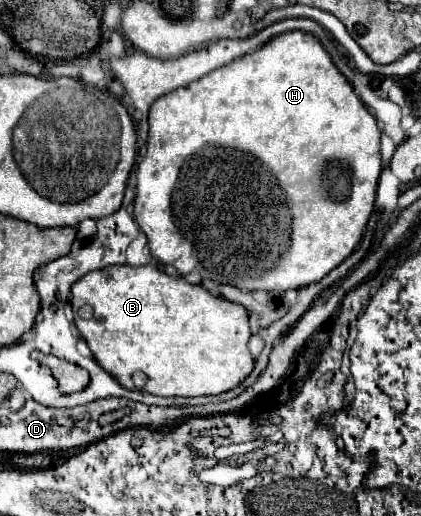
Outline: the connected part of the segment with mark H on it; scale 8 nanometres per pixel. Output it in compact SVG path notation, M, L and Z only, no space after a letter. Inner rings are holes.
M289 31L285 35L277 35L273 41L269 41L255 53L233 59L231 63L211 71L209 75L203 75L201 79L159 97L151 105L147 155L137 167L137 199L135 199L135 211L133 211L135 221L141 227L141 231L147 235L151 255L163 265L173 265L183 275L199 273L205 279L213 279L213 281L223 279L223 283L235 285L237 289L247 289L247 291L259 291L259 289L287 291L287 289L307 287L309 283L323 279L335 265L347 259L361 241L363 229L373 211L377 179L381 174L379 135L381 131L375 123L375 117L359 101L351 83L333 65L329 53L323 49L319 39L315 39L311 33L301 33L301 31L293 31L293 33ZM237 151L251 151L251 155L255 155L259 163L237 163ZM227 243L243 243L243 249L247 249L243 255L267 257L273 263L279 263L279 267L275 267L275 271L267 271L267 275L235 275L235 271L231 271L231 259L227 259Z

